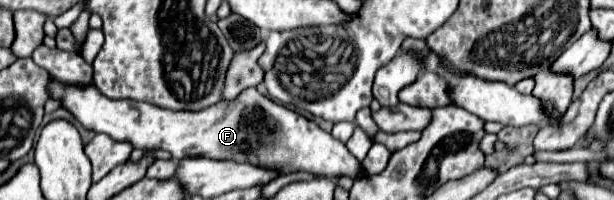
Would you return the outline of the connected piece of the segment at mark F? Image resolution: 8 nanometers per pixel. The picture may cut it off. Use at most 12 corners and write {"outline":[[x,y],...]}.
{"outline":[[51,82],[89,130],[203,156],[367,178],[315,122],[243,90],[199,112]]}

